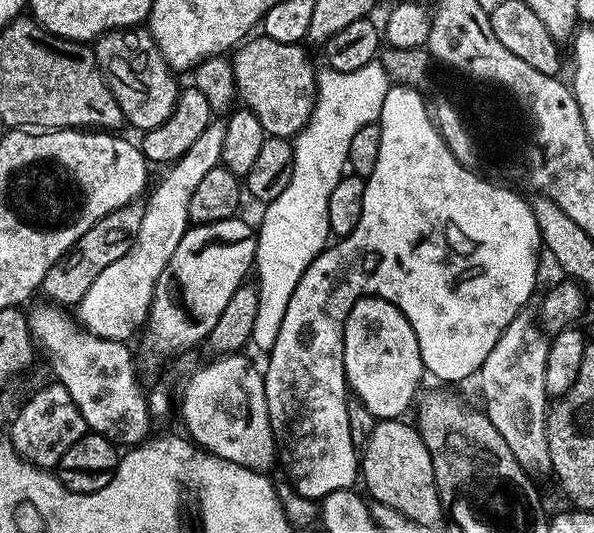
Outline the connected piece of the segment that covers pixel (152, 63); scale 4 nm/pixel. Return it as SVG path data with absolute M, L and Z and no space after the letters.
M150 29L111 30L95 39L93 49L99 71L106 78L107 87L119 101L128 127L136 126L139 132L146 132L169 120L169 114L177 104L181 83L175 79L178 78L176 71L171 69L165 56L161 56Z

